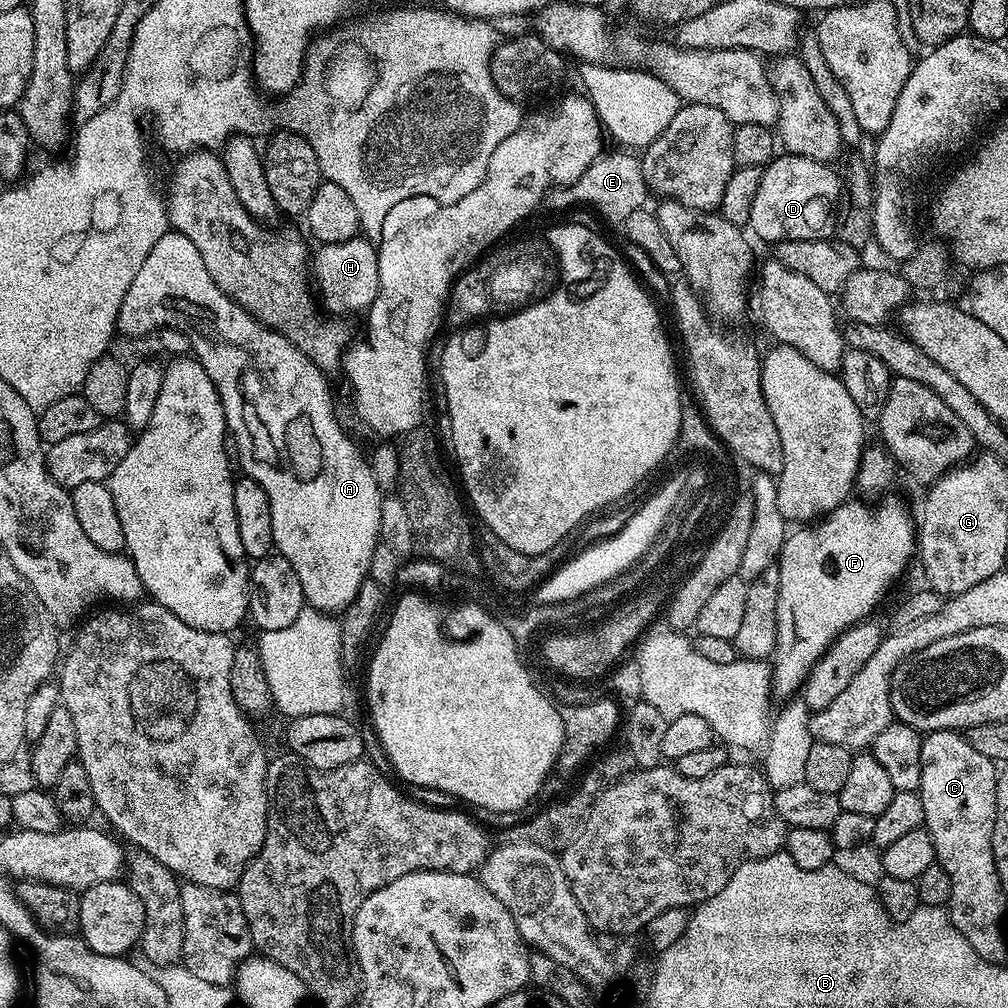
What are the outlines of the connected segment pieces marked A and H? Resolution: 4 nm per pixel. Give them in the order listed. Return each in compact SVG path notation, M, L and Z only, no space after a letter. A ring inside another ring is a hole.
M175 230L168 231L161 240L154 242L154 250L150 250L146 262L142 262L138 274L134 274L134 282L130 282L130 290L126 290L126 298L122 298L122 306L116 315L116 332L119 335L144 336L147 332L155 333L161 328L182 330L182 334L190 338L195 359L199 360L206 374L210 374L210 382L214 382L218 390L218 398L224 407L224 423L230 433L231 443L234 445L234 456L238 461L239 471L243 475L254 478L254 482L258 482L258 486L266 490L266 498L270 500L270 526L275 551L284 556L286 562L290 562L290 566L294 566L294 574L298 574L298 582L302 582L302 594L307 607L329 614L343 613L344 609L348 608L350 602L354 600L354 594L358 594L358 586L362 586L362 582L369 579L370 558L380 540L380 519L384 496L380 483L374 478L371 463L366 459L365 453L363 456L356 449L351 438L344 433L339 418L336 417L336 408L332 405L332 392L328 389L329 377L324 369L318 367L309 356L302 354L302 350L298 350L298 346L289 342L281 332L274 332L271 328L267 328L265 324L255 320L243 306L231 300L217 286L214 278L210 278L210 270L206 270L206 262L202 262L202 254L198 254L198 246L194 246L190 238L186 238L181 232Z
M356 235L346 242L320 244L310 260L310 276L318 293L319 303L325 313L336 318L347 317L347 312L363 313L374 302L380 289L378 278L377 245L363 235Z

